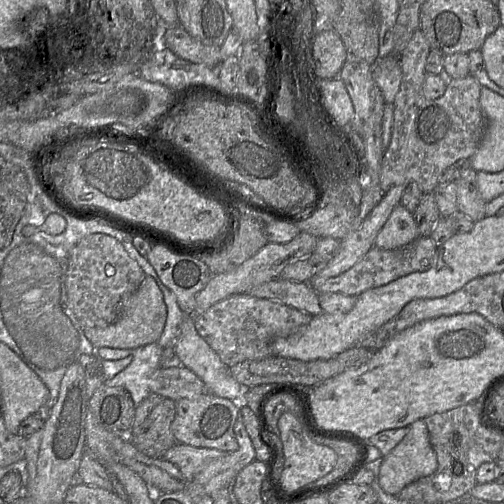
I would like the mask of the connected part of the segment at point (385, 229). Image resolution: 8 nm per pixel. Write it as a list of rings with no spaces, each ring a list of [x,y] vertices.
[[[397,205],[378,232],[374,245],[392,250],[407,245],[420,237],[413,213]]]

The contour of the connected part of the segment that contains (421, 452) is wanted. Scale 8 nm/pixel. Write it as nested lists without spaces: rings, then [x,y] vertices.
[[[416,420],[400,443],[383,456],[379,485],[388,494],[398,495],[410,483],[434,473],[437,465],[426,423]]]

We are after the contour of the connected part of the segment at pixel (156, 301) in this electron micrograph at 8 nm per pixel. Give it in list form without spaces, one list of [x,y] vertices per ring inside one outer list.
[[[151,276],[143,279],[139,288],[124,300],[120,317],[106,327],[84,329],[84,334],[95,349],[110,347],[135,350],[138,347],[157,342],[164,330],[167,307],[164,297]]]

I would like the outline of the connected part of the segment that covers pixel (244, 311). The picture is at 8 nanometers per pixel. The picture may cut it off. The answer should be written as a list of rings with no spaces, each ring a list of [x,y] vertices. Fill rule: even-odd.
[[[249,294],[231,295],[194,319],[199,335],[231,367],[246,360],[272,356],[272,343],[295,333],[312,319],[312,315],[278,301],[258,298]]]

